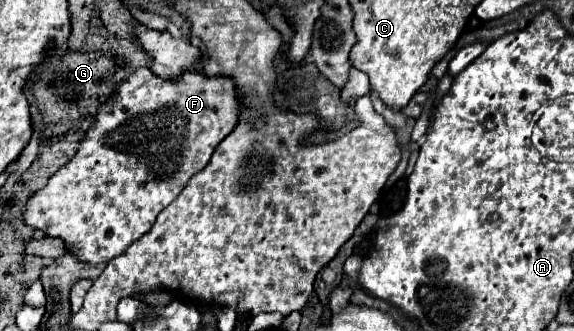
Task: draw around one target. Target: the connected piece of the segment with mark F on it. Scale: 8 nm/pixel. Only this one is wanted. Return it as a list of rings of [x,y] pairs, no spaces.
[[[144,67],[138,69],[126,81],[122,81],[122,85],[118,85],[118,89],[116,89],[116,95],[106,105],[100,107],[96,123],[88,129],[86,137],[82,139],[82,143],[76,151],[76,155],[72,157],[72,161],[68,161],[62,169],[58,169],[48,179],[46,187],[42,187],[40,191],[36,191],[32,195],[32,199],[26,205],[26,213],[24,213],[26,223],[34,229],[44,231],[48,237],[60,237],[64,241],[66,249],[70,253],[74,253],[80,261],[86,261],[86,263],[92,263],[92,265],[112,261],[116,255],[126,251],[138,237],[142,237],[154,225],[156,215],[180,195],[180,191],[190,181],[190,177],[206,167],[206,163],[210,161],[216,145],[222,141],[222,137],[226,137],[236,127],[236,121],[238,121],[238,101],[236,101],[236,97],[238,97],[238,93],[234,89],[232,79],[228,79],[228,77],[206,77],[206,75],[200,75],[200,73],[194,73],[194,71],[186,71],[180,79],[166,81],[166,79],[158,77],[156,73],[152,73],[150,69],[144,69]]]

